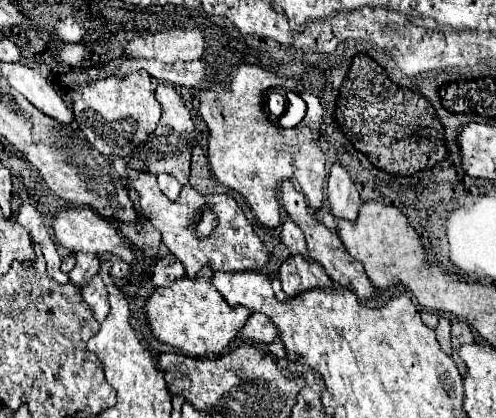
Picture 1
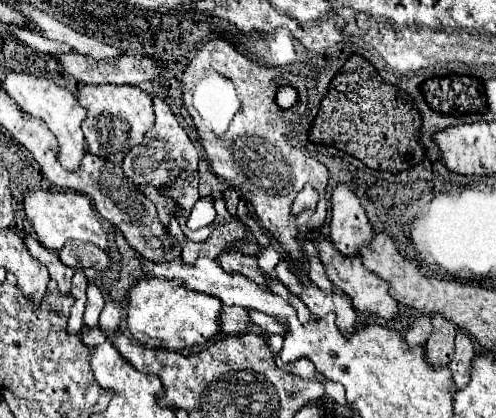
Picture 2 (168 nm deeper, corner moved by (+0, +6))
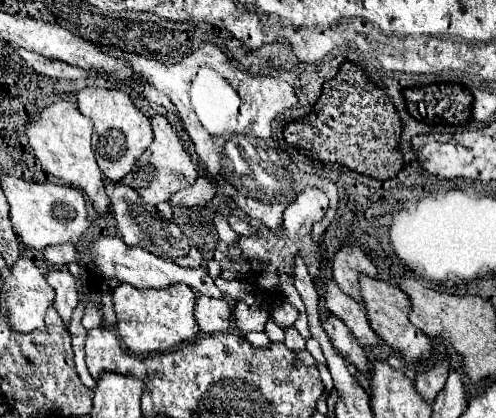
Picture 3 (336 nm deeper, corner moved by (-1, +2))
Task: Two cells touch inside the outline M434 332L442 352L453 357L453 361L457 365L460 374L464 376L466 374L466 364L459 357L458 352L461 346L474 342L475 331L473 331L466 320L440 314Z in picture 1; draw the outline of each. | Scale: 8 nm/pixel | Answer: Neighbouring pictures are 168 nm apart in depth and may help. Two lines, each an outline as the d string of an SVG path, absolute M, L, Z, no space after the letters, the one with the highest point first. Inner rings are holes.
M440 314L437 326L434 328L434 332L439 342L442 352L452 356L452 342L451 342L451 316Z
M458 317L451 318L452 357L462 376L466 374L466 364L463 362L462 358L459 357L459 348L474 342L474 335L475 331L473 331L466 320L462 320Z

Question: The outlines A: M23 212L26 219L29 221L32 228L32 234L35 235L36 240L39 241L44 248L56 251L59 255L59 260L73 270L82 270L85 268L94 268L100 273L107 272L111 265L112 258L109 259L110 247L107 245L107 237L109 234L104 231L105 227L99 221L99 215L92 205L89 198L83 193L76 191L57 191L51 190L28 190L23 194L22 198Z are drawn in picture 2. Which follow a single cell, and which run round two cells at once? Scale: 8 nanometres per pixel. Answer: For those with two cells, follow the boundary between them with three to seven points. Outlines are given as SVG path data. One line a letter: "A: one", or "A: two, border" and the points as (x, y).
A: two, border (108, 251), (87, 241), (70, 240), (57, 252)

